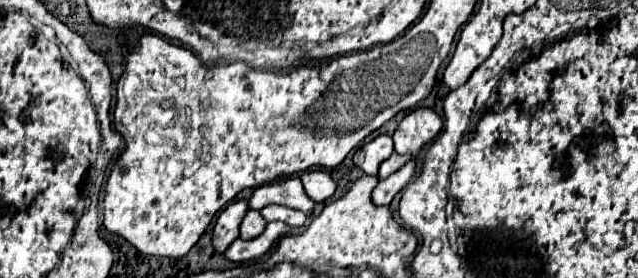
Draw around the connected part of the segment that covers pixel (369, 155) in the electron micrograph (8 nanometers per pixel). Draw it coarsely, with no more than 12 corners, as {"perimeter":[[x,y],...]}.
{"perimeter":[[377,135],[357,149],[353,163],[377,175],[393,153],[393,139]]}

